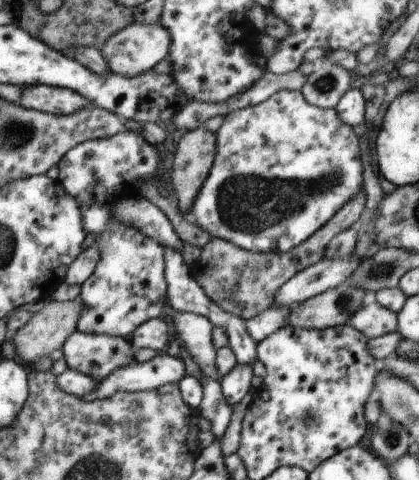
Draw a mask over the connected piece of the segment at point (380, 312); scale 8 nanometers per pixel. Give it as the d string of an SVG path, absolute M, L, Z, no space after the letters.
M378 302L370 303L360 307L349 325L352 325L356 331L364 333L368 338L375 338L396 332L398 329L398 315L386 307L382 307Z

